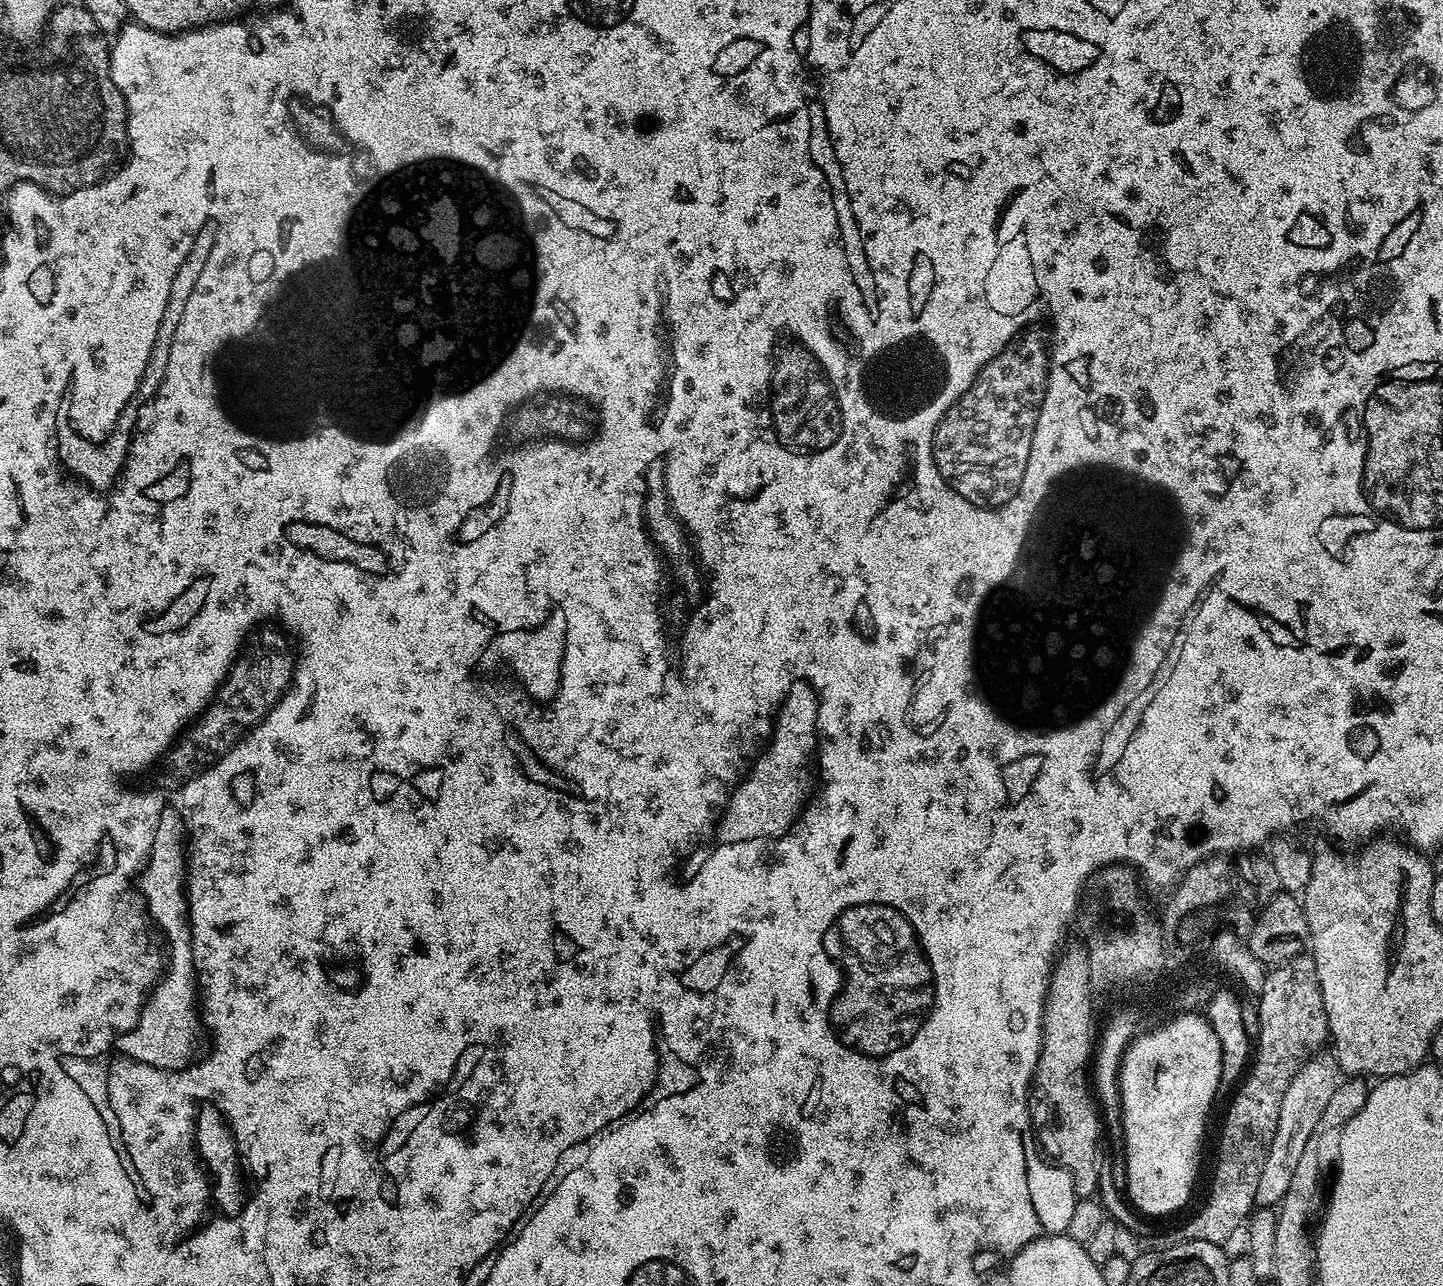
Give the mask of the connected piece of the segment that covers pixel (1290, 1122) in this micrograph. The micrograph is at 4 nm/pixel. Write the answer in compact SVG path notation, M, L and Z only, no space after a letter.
M1321 1050L1316 1055L1309 1056L1294 1074L1290 1086L1286 1086L1282 1094L1282 1102L1278 1110L1278 1126L1274 1130L1274 1138L1270 1142L1266 1162L1262 1162L1262 1175L1258 1178L1256 1195L1257 1205L1279 1205L1280 1199L1286 1194L1286 1189L1290 1187L1294 1169L1302 1159L1306 1142L1310 1142L1310 1134L1316 1132L1318 1118L1322 1118L1322 1110L1326 1110L1326 1102L1334 1098L1334 1090L1341 1080L1342 1073L1336 1057L1328 1050Z

